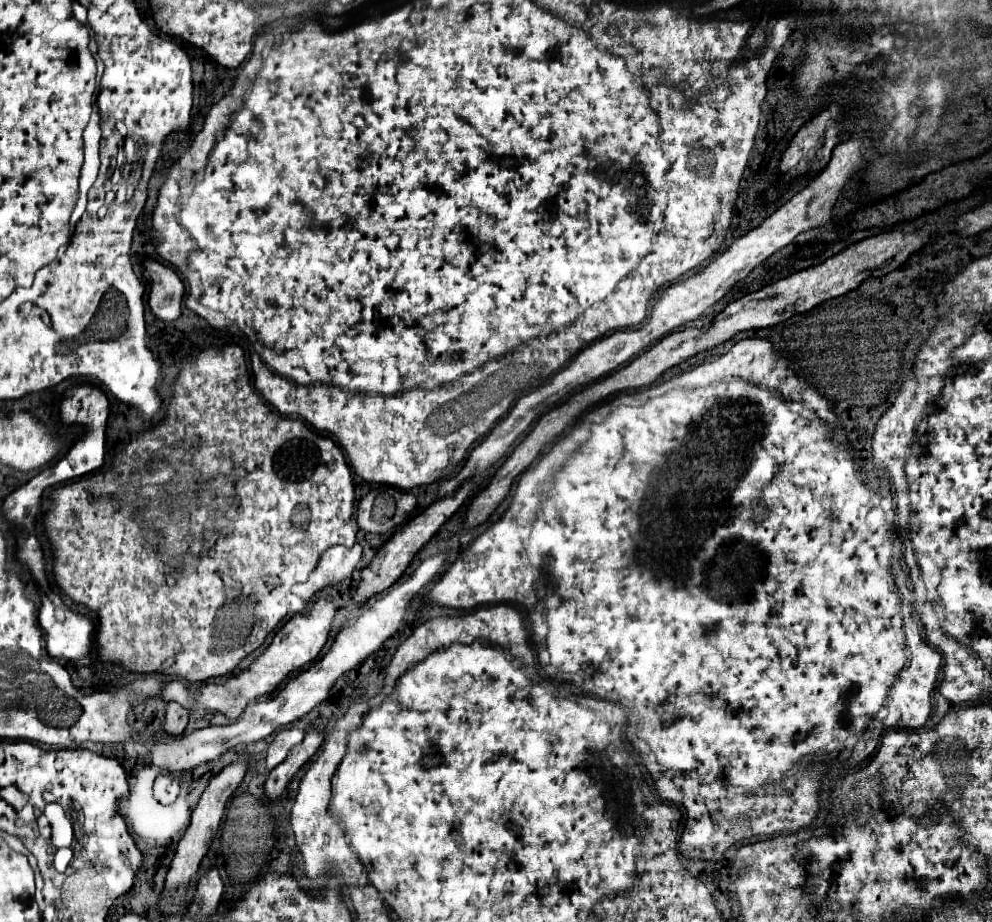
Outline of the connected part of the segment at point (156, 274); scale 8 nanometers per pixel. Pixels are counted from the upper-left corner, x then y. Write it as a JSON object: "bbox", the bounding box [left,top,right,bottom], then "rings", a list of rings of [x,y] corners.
{"bbox":[143,259,185,323],"rings":[[[145,259],[143,277],[151,287],[149,291],[151,313],[165,323],[177,321],[181,317],[181,299],[185,293],[179,275],[155,259]]]}

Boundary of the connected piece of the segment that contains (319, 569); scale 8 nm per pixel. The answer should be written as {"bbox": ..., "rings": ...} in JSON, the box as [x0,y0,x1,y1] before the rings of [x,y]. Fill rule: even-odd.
{"bbox":[293,543,361,601],"rings":[[[355,543],[351,549],[343,547],[343,545],[335,545],[335,547],[327,549],[321,555],[321,561],[315,567],[315,571],[309,575],[309,579],[305,583],[295,585],[293,593],[303,597],[305,601],[309,601],[317,591],[321,591],[329,585],[337,585],[339,581],[351,577],[359,559],[361,559],[359,543]]]}

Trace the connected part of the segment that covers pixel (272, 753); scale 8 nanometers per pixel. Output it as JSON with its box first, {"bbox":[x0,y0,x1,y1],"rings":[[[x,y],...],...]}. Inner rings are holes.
{"bbox":[265,727,305,775],"rings":[[[293,727],[293,729],[283,729],[275,735],[275,739],[271,741],[269,749],[267,749],[267,759],[265,759],[265,775],[269,775],[271,769],[275,769],[279,763],[283,763],[287,759],[287,755],[291,753],[291,749],[295,745],[299,745],[305,737],[305,731]]]}

